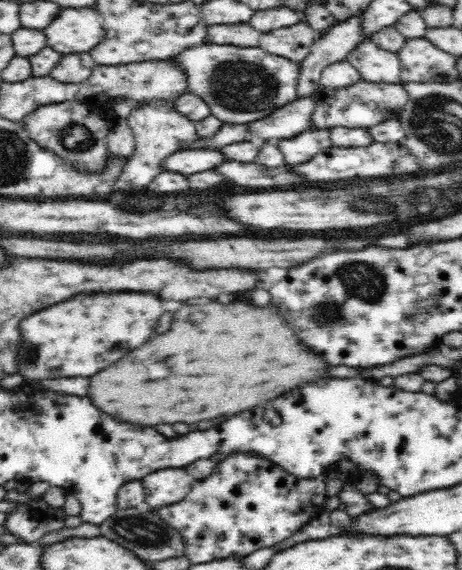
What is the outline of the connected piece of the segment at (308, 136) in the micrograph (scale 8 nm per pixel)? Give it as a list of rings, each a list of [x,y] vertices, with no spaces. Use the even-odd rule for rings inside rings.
[[[312,128],[310,131],[306,130],[300,135],[292,137],[292,139],[282,139],[278,143],[278,147],[284,153],[288,165],[300,165],[304,161],[310,161],[320,151],[332,147],[328,133],[328,130]]]

